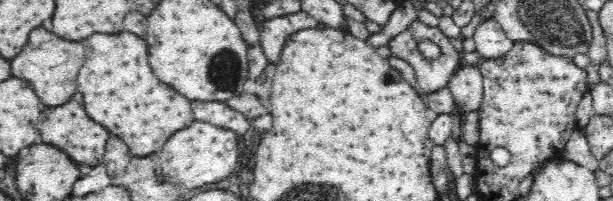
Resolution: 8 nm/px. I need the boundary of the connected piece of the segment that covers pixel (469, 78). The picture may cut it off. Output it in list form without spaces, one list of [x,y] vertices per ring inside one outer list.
[[[463,65],[457,69],[447,86],[462,110],[477,111],[483,97],[483,76],[475,65]]]

